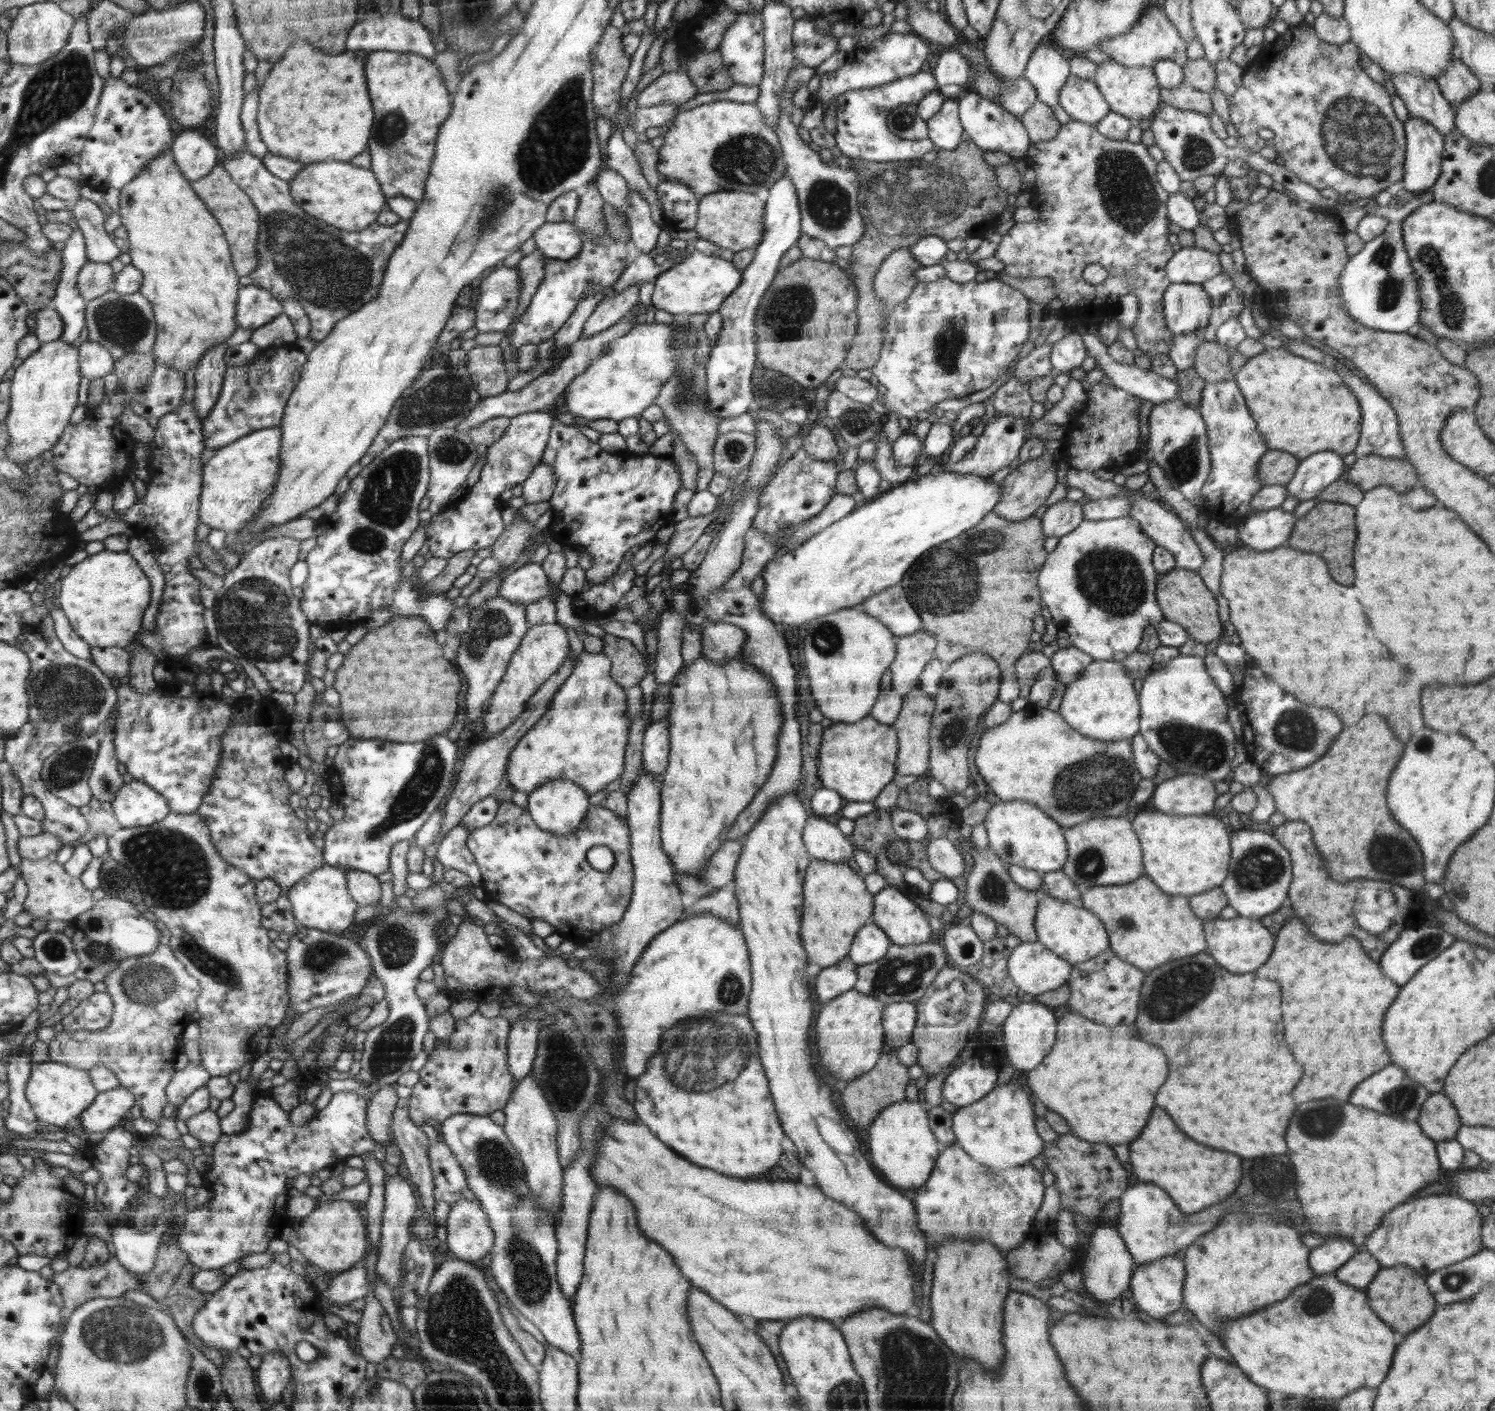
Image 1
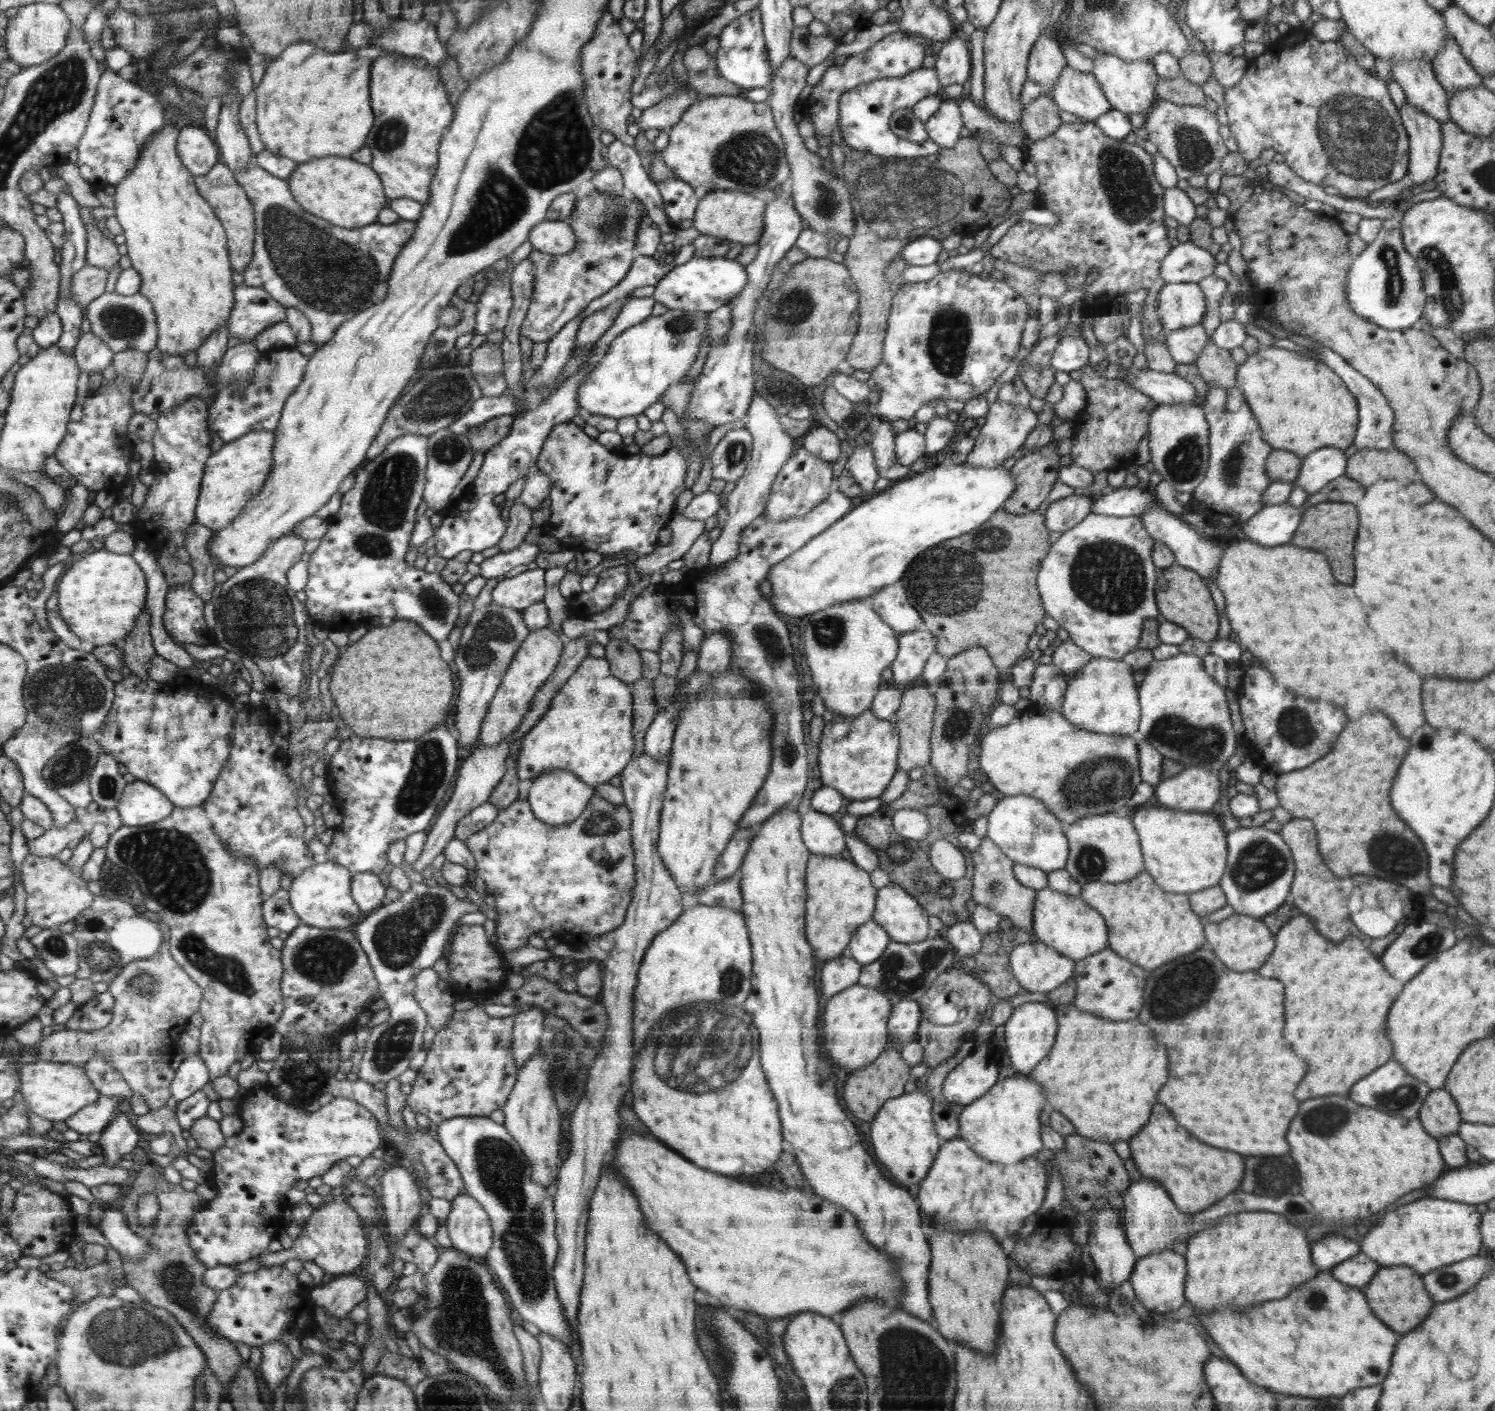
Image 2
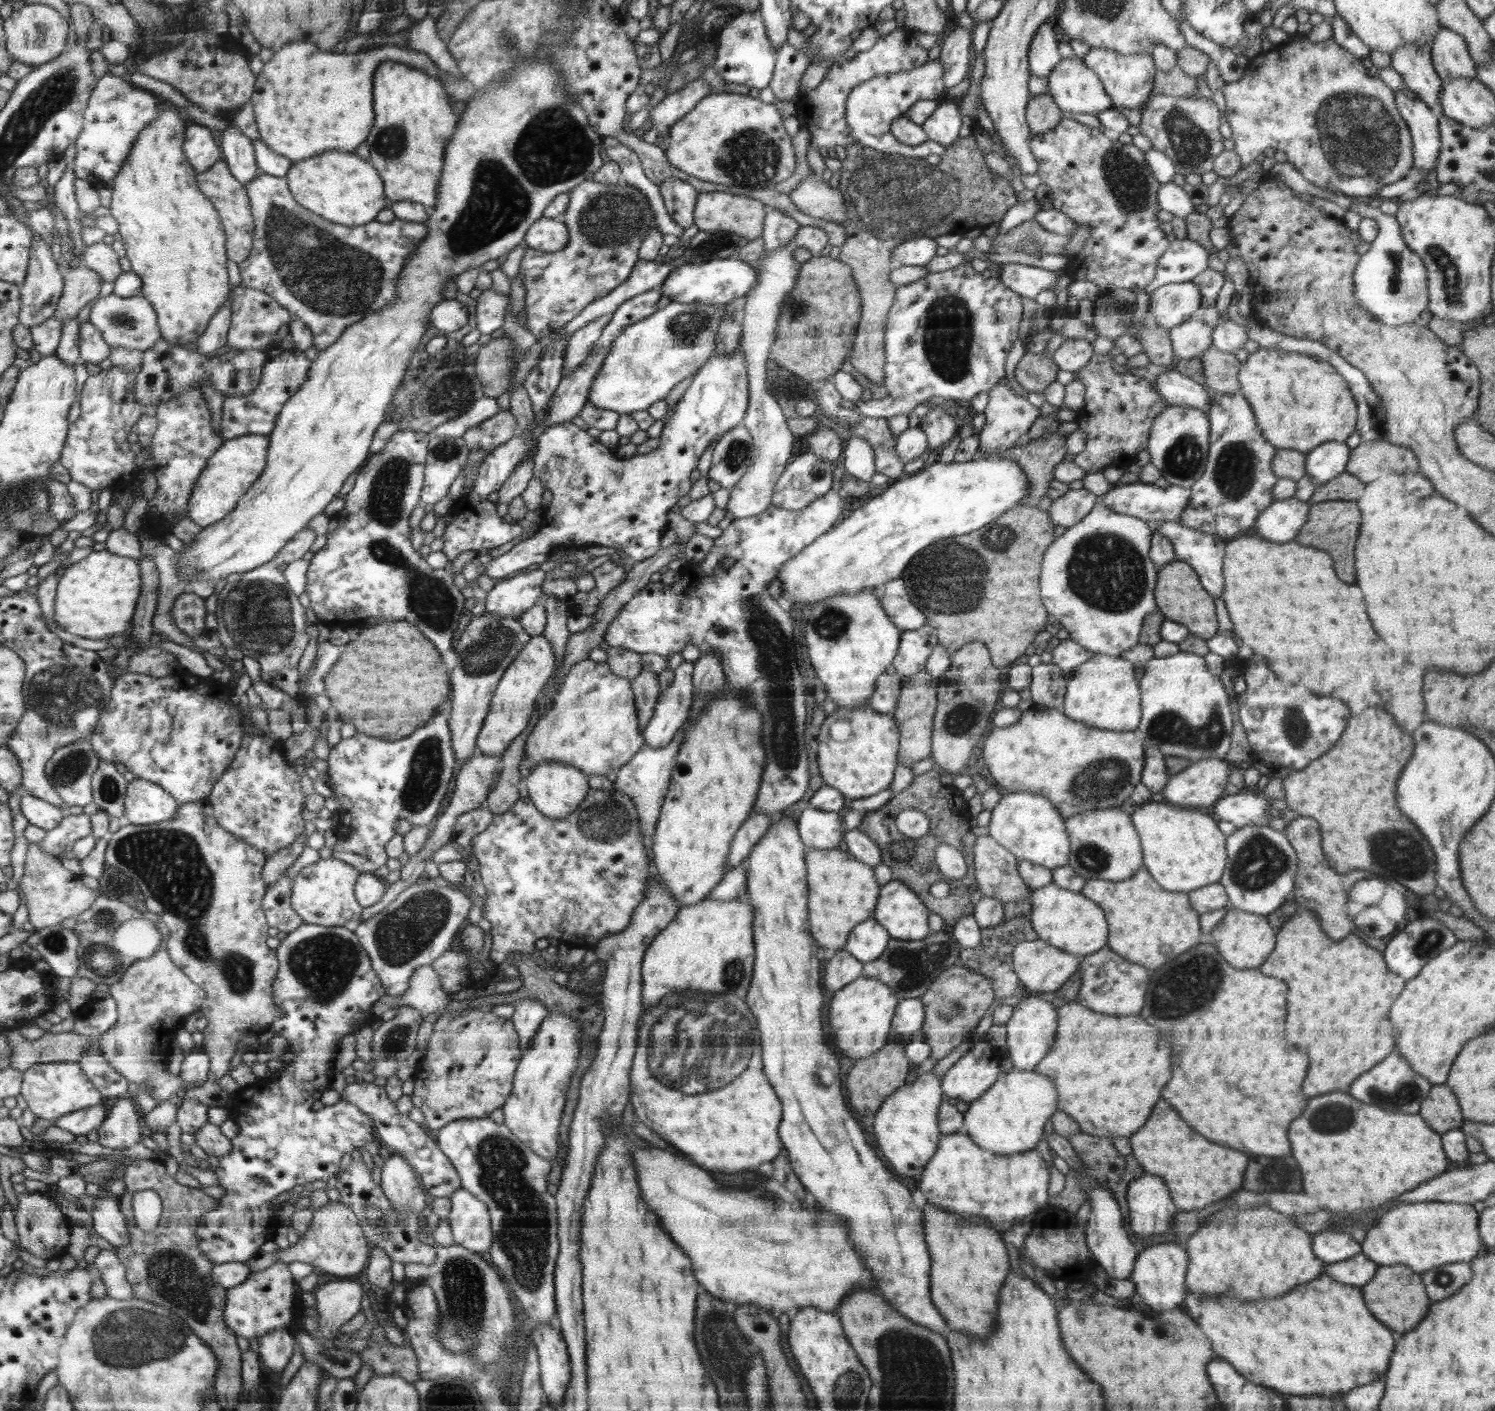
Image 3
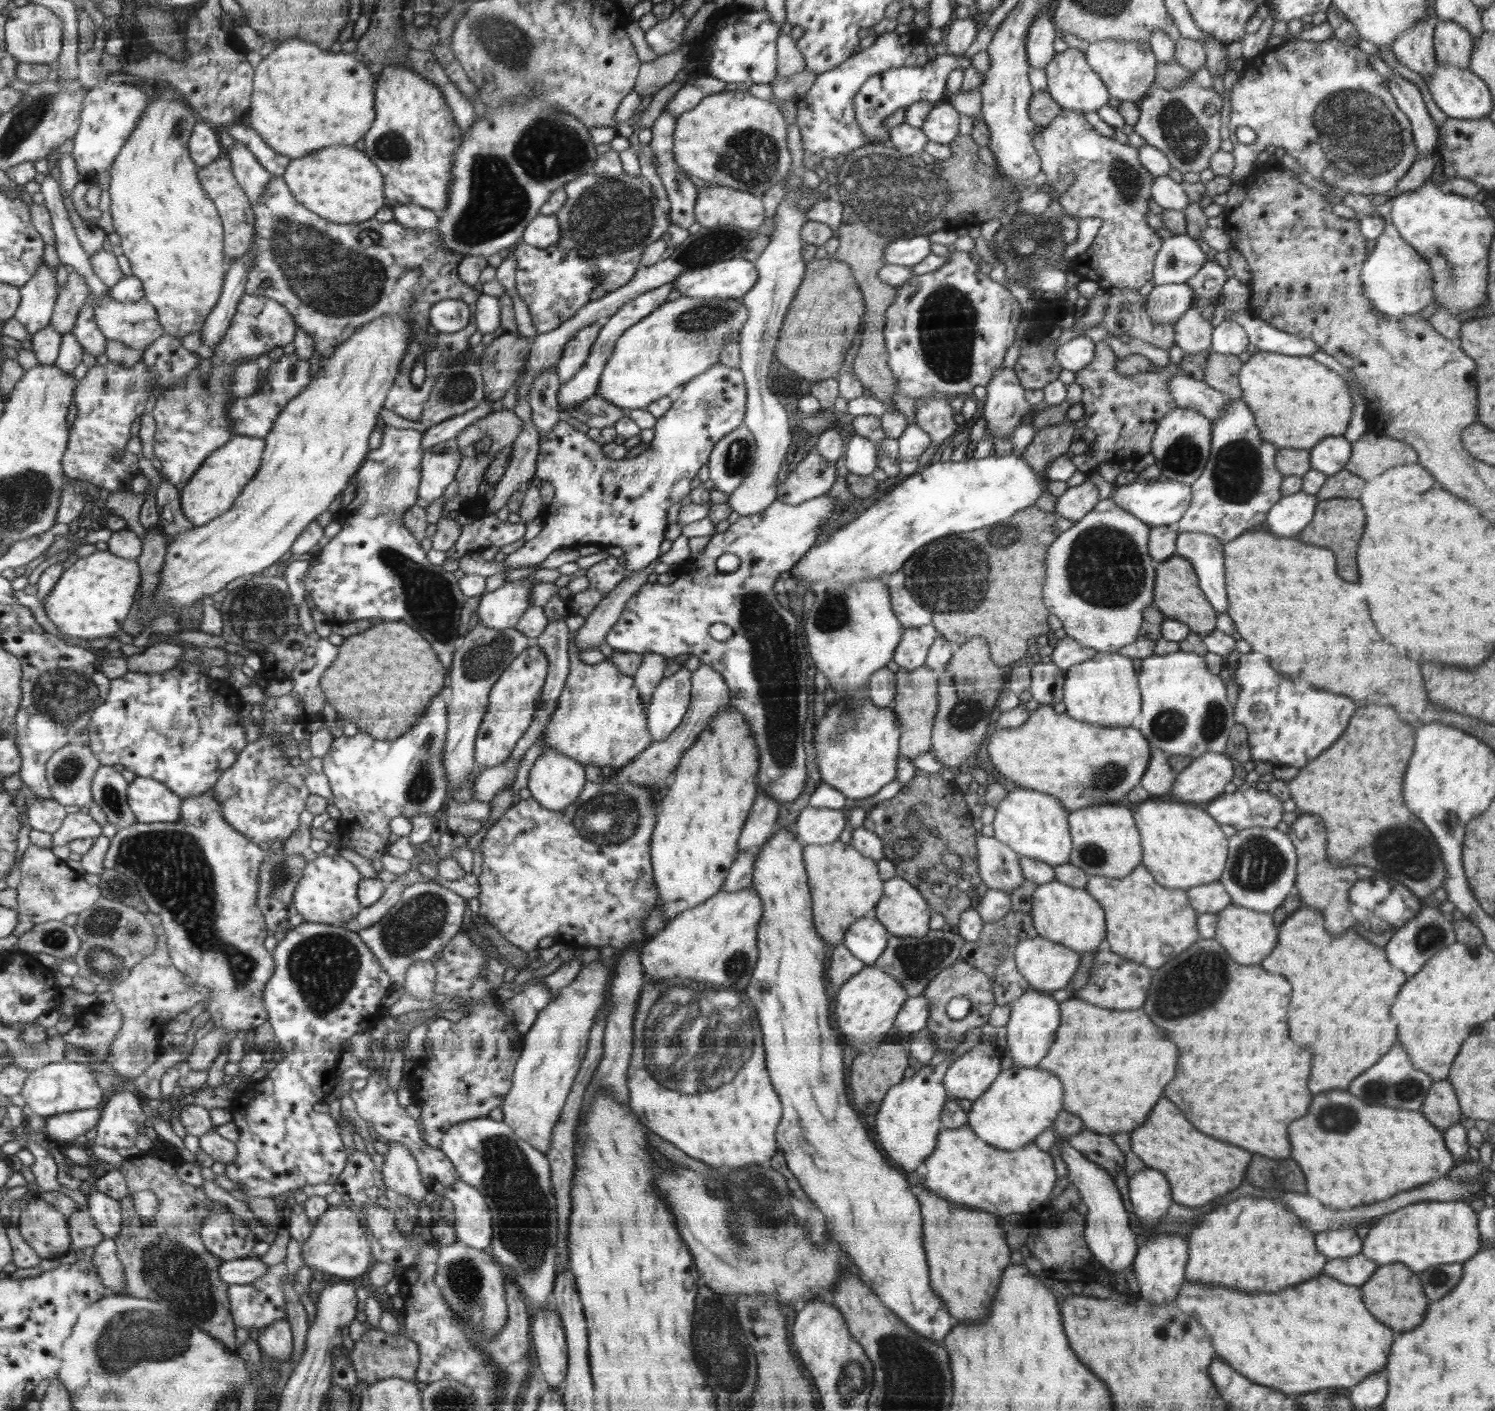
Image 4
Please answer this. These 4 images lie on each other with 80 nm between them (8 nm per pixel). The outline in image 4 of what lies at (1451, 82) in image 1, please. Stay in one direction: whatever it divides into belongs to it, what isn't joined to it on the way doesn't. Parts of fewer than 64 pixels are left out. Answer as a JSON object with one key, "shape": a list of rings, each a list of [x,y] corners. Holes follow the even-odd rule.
{"shape":[[[1451,20],[1436,21],[1433,32],[1435,62],[1451,64],[1458,68],[1468,68],[1475,47],[1472,35],[1457,22]]]}

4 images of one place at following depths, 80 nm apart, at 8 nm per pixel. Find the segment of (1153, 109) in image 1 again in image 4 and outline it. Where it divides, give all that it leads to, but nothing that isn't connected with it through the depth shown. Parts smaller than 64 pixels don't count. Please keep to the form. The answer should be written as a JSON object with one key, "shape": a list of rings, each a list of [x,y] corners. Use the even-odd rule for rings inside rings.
{"shape":[[[1100,40],[1090,43],[1085,52],[1088,66],[1100,75],[1107,86],[1109,96],[1116,100],[1132,101],[1142,99],[1155,82],[1157,60],[1148,40],[1136,42],[1116,42],[1115,40]]]}

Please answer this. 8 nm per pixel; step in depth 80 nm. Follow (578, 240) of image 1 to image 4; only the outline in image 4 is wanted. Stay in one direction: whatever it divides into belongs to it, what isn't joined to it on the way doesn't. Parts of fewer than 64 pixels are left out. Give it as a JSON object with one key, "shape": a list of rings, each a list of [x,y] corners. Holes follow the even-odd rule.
{"shape":[[[539,215],[525,229],[523,244],[544,249],[561,240],[561,225],[555,215]]]}

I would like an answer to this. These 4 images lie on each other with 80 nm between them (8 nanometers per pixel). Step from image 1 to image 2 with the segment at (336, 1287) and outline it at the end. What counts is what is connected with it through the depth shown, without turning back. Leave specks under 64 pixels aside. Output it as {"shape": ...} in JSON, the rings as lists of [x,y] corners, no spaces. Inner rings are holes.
{"shape":[[[341,1275],[327,1284],[311,1290],[316,1306],[326,1309],[336,1318],[347,1318],[348,1313],[367,1297],[365,1282],[356,1275]]]}

